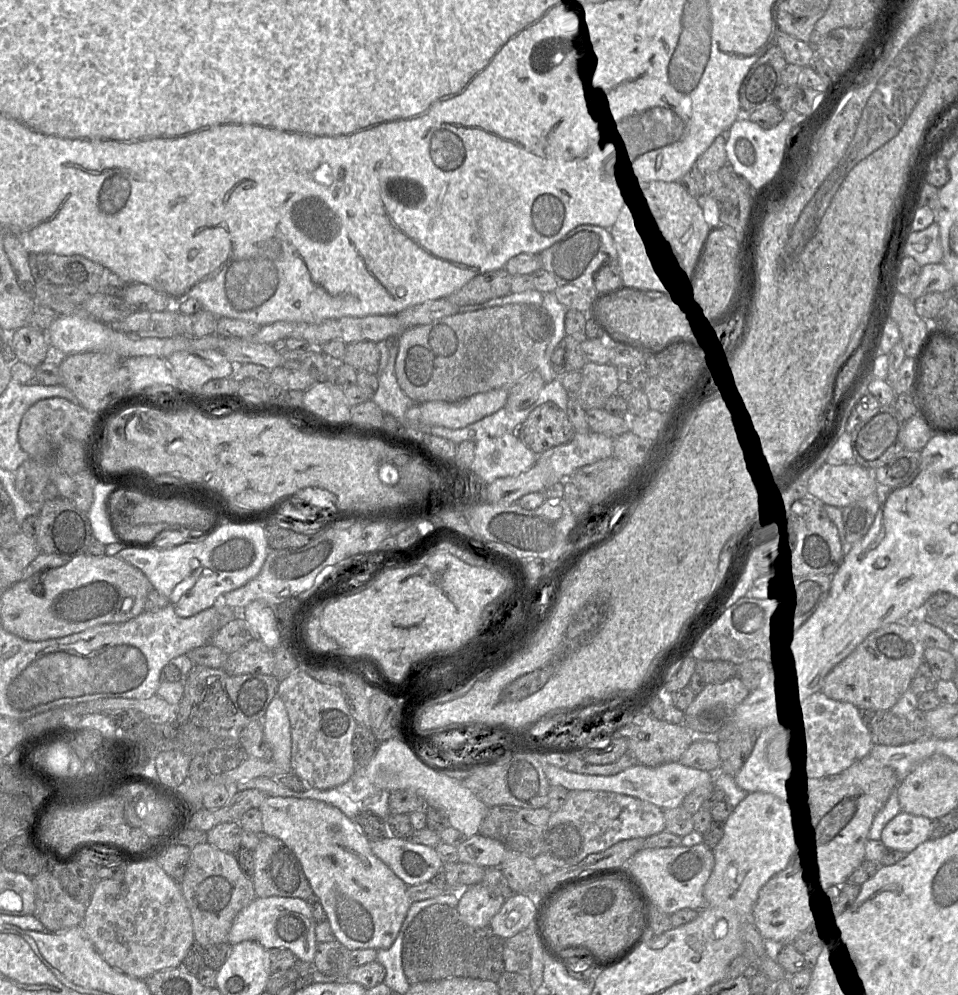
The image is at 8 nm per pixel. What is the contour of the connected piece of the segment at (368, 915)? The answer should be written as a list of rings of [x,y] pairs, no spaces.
[[[269,796],[262,802],[259,810],[261,812],[263,834],[281,840],[295,854],[295,856],[301,863],[305,876],[307,877],[312,888],[313,894],[319,898],[321,905],[326,913],[327,920],[330,924],[335,939],[349,950],[390,948],[400,932],[407,912],[412,904],[412,900],[407,894],[408,886],[398,876],[396,876],[395,873],[382,860],[380,860],[374,854],[370,840],[358,829],[358,826],[355,824],[355,822],[347,817],[337,807],[314,799]]]

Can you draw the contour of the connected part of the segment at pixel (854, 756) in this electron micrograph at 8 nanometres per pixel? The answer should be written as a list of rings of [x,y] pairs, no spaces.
[[[819,692],[800,710],[800,726],[795,745],[795,767],[799,772],[808,775],[837,775],[869,755],[872,746],[869,727],[862,721],[859,709],[853,704],[831,699]]]

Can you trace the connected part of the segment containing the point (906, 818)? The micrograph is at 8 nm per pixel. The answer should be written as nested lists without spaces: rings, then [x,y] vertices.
[[[900,812],[881,832],[881,841],[890,850],[905,854],[931,838],[933,821],[923,816]]]

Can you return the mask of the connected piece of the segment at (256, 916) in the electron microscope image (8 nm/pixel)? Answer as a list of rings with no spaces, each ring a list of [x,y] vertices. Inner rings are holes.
[[[271,896],[256,897],[235,917],[228,934],[227,943],[238,944],[242,941],[255,941],[264,948],[286,948],[297,960],[313,963],[318,941],[315,936],[315,921],[307,901],[300,898]]]

